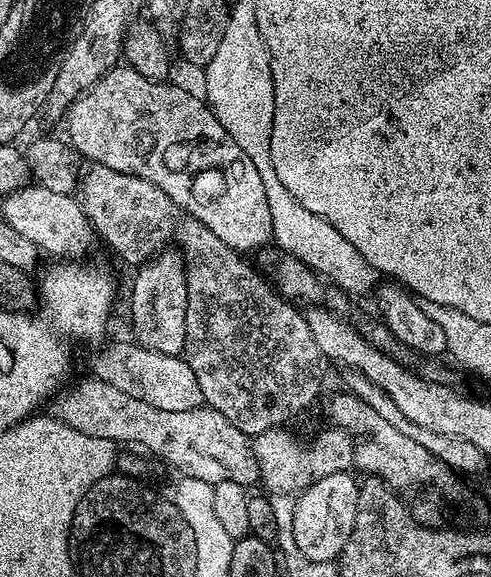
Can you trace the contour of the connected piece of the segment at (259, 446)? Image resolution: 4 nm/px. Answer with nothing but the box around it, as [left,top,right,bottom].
[253,426,356,496]

